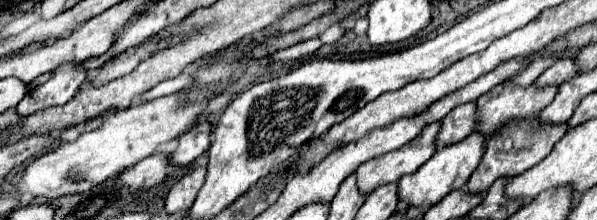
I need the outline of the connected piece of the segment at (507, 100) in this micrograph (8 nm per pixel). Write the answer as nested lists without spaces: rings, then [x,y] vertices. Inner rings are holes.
[[[498,84],[490,92],[478,98],[478,118],[480,124],[476,132],[492,136],[512,118],[528,118],[544,110],[556,96],[558,86],[538,88],[530,84],[528,88],[516,88],[516,84]]]

